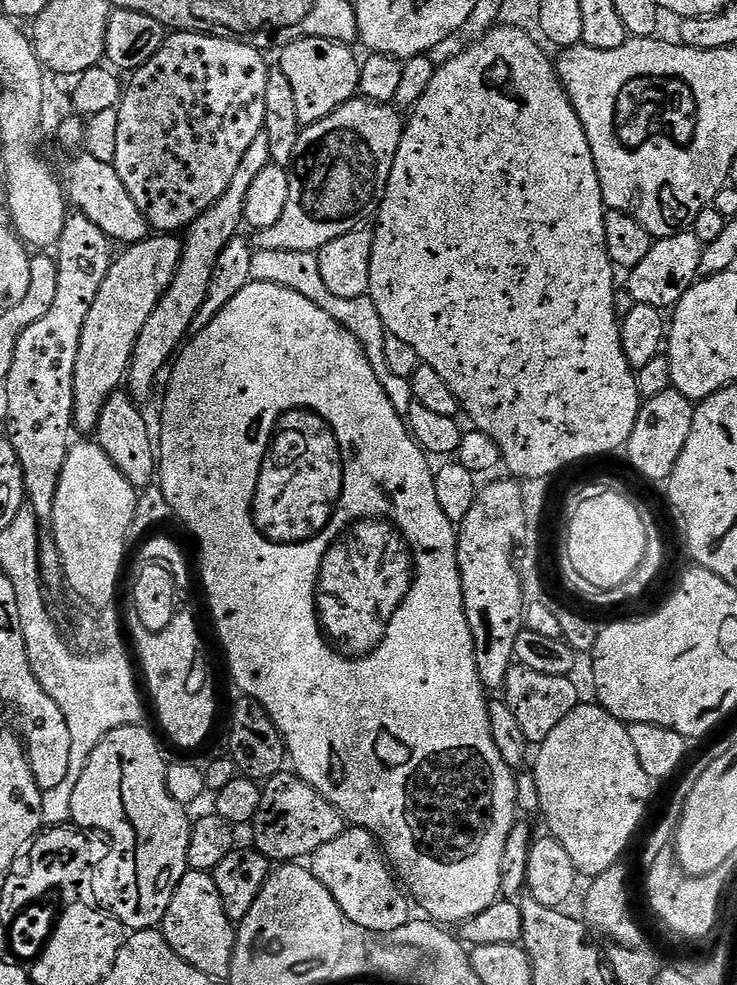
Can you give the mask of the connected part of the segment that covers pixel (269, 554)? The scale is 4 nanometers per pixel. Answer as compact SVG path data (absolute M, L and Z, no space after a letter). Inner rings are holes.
M253 282L253 283L251 283L251 284L247 284L247 286L245 286L245 288L243 288L243 289L242 289L242 290L238 290L238 294L234 294L234 298L233 298L233 299L232 299L232 300L231 300L231 302L230 302L230 303L228 303L228 305L226 305L226 306L225 306L225 308L223 308L223 310L221 310L221 311L220 311L220 313L218 313L218 314L217 314L217 315L216 315L216 317L215 317L215 318L214 318L214 322L210 322L210 326L206 326L206 327L205 327L205 328L202 328L202 329L199 329L199 331L197 331L197 332L196 332L196 333L195 333L195 334L196 334L196 335L197 335L197 336L196 336L196 340L192 340L192 339L189 339L189 340L188 340L188 341L187 341L187 343L185 343L185 344L184 344L184 345L183 345L183 348L182 348L182 351L181 351L181 352L180 352L180 353L179 353L179 355L177 355L177 356L176 356L176 357L175 357L175 360L174 360L174 363L173 363L173 364L172 364L172 365L171 365L171 368L170 368L170 373L171 373L171 372L172 372L172 377L170 377L170 378L169 378L169 380L168 380L168 393L166 393L166 394L165 394L165 396L164 396L164 417L162 417L162 418L161 418L161 420L160 420L160 432L159 432L159 428L158 428L158 485L159 485L159 486L160 486L160 487L161 487L161 489L163 489L163 491L164 491L164 494L165 494L165 496L166 496L166 498L167 498L167 500L168 500L168 502L169 502L169 506L170 506L170 507L171 507L171 508L172 508L172 511L173 511L173 513L175 513L175 515L176 515L176 516L177 516L177 517L178 517L178 516L179 516L179 515L180 515L180 520L181 520L181 522L182 522L182 523L184 523L184 524L185 524L185 526L186 526L186 527L188 527L188 528L189 528L189 530L190 530L190 531L192 531L192 532L193 532L193 534L194 534L194 535L196 535L196 540L197 540L197 542L198 542L198 543L200 543L200 544L201 544L201 548L200 548L200 576L201 576L201 578L202 578L202 579L204 579L204 588L205 588L205 590L206 590L206 591L208 591L208 604L209 604L209 606L210 606L210 607L212 607L212 620L213 620L213 622L214 622L214 623L216 623L216 632L217 632L217 634L218 634L218 635L220 635L220 640L221 640L221 642L222 642L222 643L224 643L224 652L225 652L225 654L226 654L226 655L228 655L228 668L229 668L229 670L230 670L230 671L232 671L232 680L233 680L233 682L234 682L234 683L236 683L236 684L237 684L237 686L238 686L238 687L240 687L240 688L241 688L241 690L242 690L242 691L244 691L244 692L241 692L241 693L243 693L243 695L244 695L244 696L245 696L245 697L247 697L247 699L249 699L249 700L257 700L257 702L259 702L259 704L260 704L260 705L261 705L261 706L262 706L262 707L264 707L264 709L265 709L265 710L267 710L267 712L268 712L268 713L269 713L269 714L270 714L270 718L271 718L271 719L272 719L272 721L274 721L274 723L276 723L276 725L277 725L277 726L278 726L278 730L279 730L279 731L280 731L280 733L281 733L281 734L282 734L282 735L284 735L284 746L285 746L285 749L286 749L286 756L287 756L287 759L288 759L288 760L289 760L289 761L290 761L290 764L291 764L291 767L292 767L292 768L293 768L293 769L294 769L294 772L295 772L295 775L297 775L297 776L300 776L300 777L302 777L302 779L304 779L304 781L305 781L305 782L306 782L306 783L308 783L308 784L309 784L309 785L310 785L310 786L314 786L314 788L315 788L315 789L316 789L316 790L318 790L318 792L319 792L319 793L320 793L320 794L322 794L322 795L323 795L323 796L324 796L324 797L325 797L325 798L327 798L327 800L329 800L329 802L330 802L330 803L331 803L331 804L332 804L332 805L334 805L334 807L335 807L335 808L337 808L337 810L338 810L338 811L339 811L339 812L340 812L340 814L341 814L341 816L343 816L343 817L344 817L344 819L345 819L345 821L348 821L348 822L351 822L351 823L352 823L352 824L353 824L353 825L355 825L355 827L358 827L358 828L364 828L364 829L365 829L365 830L367 830L367 831L368 831L368 832L370 832L370 833L372 833L372 835L373 835L373 836L375 836L375 837L377 837L377 838L378 838L378 843L379 843L379 845L380 845L380 847L381 847L381 849L382 849L382 851L383 851L383 853L384 853L384 855L385 855L385 857L386 857L386 859L387 859L387 861L388 861L388 863L389 863L389 865L391 865L391 867L392 867L392 868L393 868L393 869L394 869L394 872L395 872L395 875L396 875L396 876L397 876L397 877L399 877L399 879L400 879L400 880L401 880L401 881L402 881L402 884L403 884L403 887L404 887L404 888L405 888L405 889L407 889L407 891L408 891L408 892L409 892L409 893L411 893L411 895L412 895L412 896L413 896L413 897L414 897L414 900L415 900L415 896L414 896L414 895L416 895L416 900L417 900L417 902L418 902L418 903L420 903L420 904L421 904L421 906L422 906L422 907L424 907L424 908L425 908L425 910L426 910L426 911L428 911L428 912L425 912L425 913L427 913L427 915L428 915L428 916L429 916L429 917L431 917L431 919L433 919L433 920L435 920L435 921L437 921L437 922L439 922L439 923L440 923L440 924L441 924L441 925L444 925L444 926L456 926L456 925L459 925L459 924L460 924L460 923L461 923L461 922L463 922L463 921L465 921L465 920L469 920L469 919L470 919L470 918L474 918L474 917L475 917L475 916L477 916L477 915L478 915L478 914L482 914L482 910L486 910L486 906L490 906L490 905L491 905L491 904L493 904L493 902L494 902L494 901L496 901L496 899L498 899L498 897L499 897L499 896L500 896L500 895L501 895L501 891L500 891L500 875L501 875L501 874L502 874L502 858L503 858L503 857L504 857L504 855L505 855L505 854L506 854L506 842L507 842L507 841L508 841L508 839L509 839L509 838L510 838L510 834L511 834L511 833L512 833L512 828L513 828L513 827L514 827L514 825L516 825L516 824L517 824L517 822L518 822L518 816L516 816L516 780L515 780L515 778L514 778L514 777L512 777L512 776L515 776L515 775L514 775L514 770L513 770L513 769L512 769L512 768L511 768L511 767L510 767L510 766L506 766L506 762L505 762L505 761L504 761L504 759L503 759L503 758L502 758L502 754L501 754L501 753L500 753L500 751L499 751L499 750L498 750L498 746L497 746L497 745L496 745L496 743L495 743L495 742L494 742L494 734L493 734L493 733L492 733L492 731L491 731L491 730L490 730L490 714L489 714L489 713L488 713L488 706L489 706L489 703L490 703L490 696L489 696L489 693L488 693L488 692L487 692L487 691L486 691L486 689L485 689L485 687L484 687L484 684L483 684L483 683L482 683L482 681L481 681L481 680L480 680L480 674L479 674L479 672L478 672L478 662L477 662L477 661L476 661L476 643L475 643L475 642L474 642L474 634L473 634L473 633L472 633L472 631L471 631L471 630L470 630L470 622L469 622L469 621L468 621L468 619L467 619L467 618L466 618L466 610L465 610L465 609L464 609L464 591L463 591L463 590L462 590L462 578L461 578L461 577L460 577L460 567L459 567L459 566L458 566L458 554L457 554L457 553L456 553L456 542L457 542L457 539L458 539L458 528L457 528L457 525L454 525L454 524L452 524L452 523L451 523L451 522L450 522L450 518L448 518L448 517L447 517L447 516L446 516L446 513L445 513L445 511L443 511L443 510L442 510L442 505L441 505L441 503L439 503L439 502L438 502L438 490L436 490L436 489L435 489L435 482L436 482L436 473L435 473L435 471L434 471L434 468L433 468L433 465L431 465L431 466L430 466L430 465L428 465L428 463L430 463L430 460L429 460L429 457L428 457L428 456L427 456L427 455L426 455L426 453L425 453L425 451L424 451L424 449L423 449L423 448L421 448L421 446L420 446L420 444L419 444L419 442L417 442L417 440L416 440L416 439L415 439L415 438L414 438L414 437L412 437L412 434L411 434L411 432L409 432L409 430L408 430L408 425L407 425L407 423L406 423L406 420L405 420L405 417L404 417L404 416L403 416L403 415L402 415L402 413L401 413L401 412L399 412L399 411L398 411L398 410L396 410L396 409L395 409L395 408L394 408L394 402L390 402L390 398L388 398L388 397L387 397L387 396L386 396L386 390L384 390L384 389L383 389L383 388L382 388L382 382L378 382L378 374L374 374L374 366L370 366L370 358L368 358L368 357L367 357L367 356L366 356L366 354L365 354L365 353L364 353L364 348L363 348L363 347L362 347L362 346L361 346L361 345L360 345L360 343L359 343L359 342L358 342L358 338L354 338L354 334L350 334L350 330L346 330L346 329L345 329L345 328L343 328L343 327L342 327L342 326L341 326L341 324L339 324L339 322L337 322L337 321L336 321L336 320L335 320L335 319L334 319L334 318L332 318L332 317L331 317L331 316L330 316L330 314L326 314L326 310L322 310L322 306L318 306L318 305L317 305L317 304L315 304L315 303L314 303L314 302L310 302L310 298L302 298L302 294L298 294L298 293L297 293L297 292L295 292L295 291L294 291L294 290L290 290L290 289L289 289L289 288L287 288L287 287L286 287L286 286L278 286L278 285L277 285L277 284L271 284L271 283L270 283L270 282ZM371 516L385 516L385 518L386 518L386 519L388 519L388 520L393 520L393 522L394 522L394 523L396 523L396 524L397 524L397 526L398 526L398 527L400 527L400 532L401 532L401 534L402 534L402 535L404 535L404 540L405 540L405 541L404 541L404 540L403 540L403 538L402 538L402 537L400 537L400 532L399 532L399 530L398 530L398 529L396 529L396 528L395 528L395 526L394 526L394 525L392 525L392 524L387 524L387 522L386 522L386 521L384 521L384 520L368 520L368 519L370 519L370 518L371 518ZM407 543L408 543L408 544L409 544L409 546L410 546L410 547L412 547L412 548L413 548L413 550L414 550L414 551L416 551L416 577L414 577L414 578L413 578L413 580L412 580L412 552L411 552L411 550L410 550L410 549L408 549L408 544L407 544ZM320 624L321 624L321 626L322 626L322 627L324 627L324 632L325 632L325 634L326 634L326 635L328 635L328 636L329 636L329 638L330 638L330 639L332 639L332 640L333 640L333 642L334 642L334 643L336 643L336 644L337 644L337 646L338 646L338 647L340 647L340 648L341 648L341 650L342 650L342 651L344 651L344 652L345 652L345 654L346 654L346 655L348 655L348 656L364 656L364 655L366 655L366 654L367 654L367 652L372 652L372 651L374 651L374 650L375 650L375 648L376 648L376 647L377 647L377 648L376 648L376 652L372 652L372 653L370 653L370 654L369 654L369 656L364 656L364 657L362 657L362 658L361 658L361 660L351 660L351 658L350 658L350 657L348 657L348 656L343 656L343 654L342 654L342 653L340 653L340 652L335 652L335 650L334 650L334 649L332 649L332 648L331 648L331 646L330 646L330 645L328 645L328 640L327 640L327 638L326 638L326 637L324 637L324 632L323 632L323 630L322 630L322 629L320 629Z

